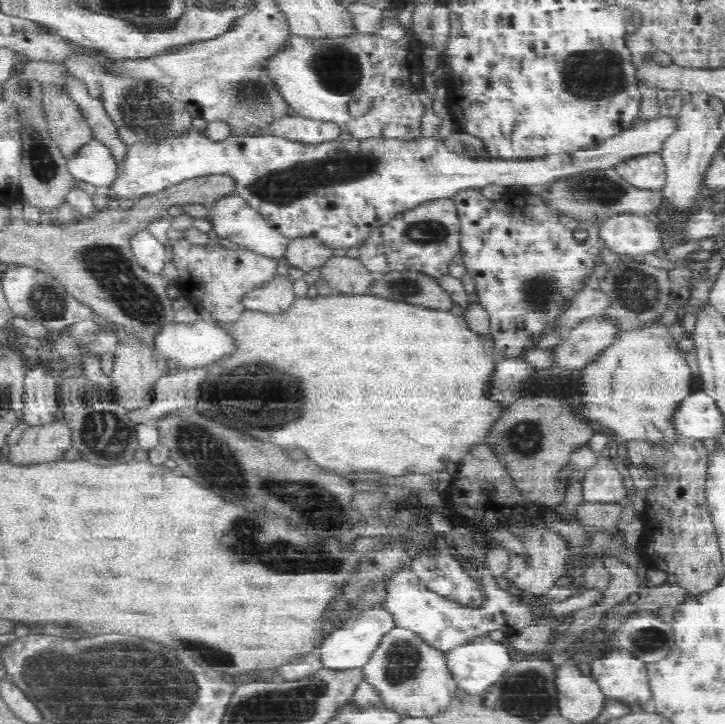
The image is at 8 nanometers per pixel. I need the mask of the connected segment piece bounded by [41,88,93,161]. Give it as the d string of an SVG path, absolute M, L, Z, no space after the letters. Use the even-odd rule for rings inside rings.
M60 88L46 90L41 99L51 139L66 160L75 159L80 149L93 138L91 128L78 106Z

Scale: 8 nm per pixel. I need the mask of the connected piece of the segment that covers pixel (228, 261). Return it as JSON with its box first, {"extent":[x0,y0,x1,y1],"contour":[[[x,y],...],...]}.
{"extent":[170,239,276,325],"contour":[[[180,239],[170,250],[173,265],[178,271],[174,285],[194,308],[201,314],[224,325],[234,322],[234,316],[241,316],[247,308],[242,303],[246,293],[258,284],[270,280],[276,272],[276,260],[254,252],[234,252],[216,241],[198,245],[188,239]]]}

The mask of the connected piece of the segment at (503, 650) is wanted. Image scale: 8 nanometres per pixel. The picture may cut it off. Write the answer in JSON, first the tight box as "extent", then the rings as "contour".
{"extent":[445,636,513,694],"contour":[[[489,636],[472,639],[467,643],[461,644],[456,648],[449,650],[445,654],[446,664],[449,666],[451,675],[458,682],[458,686],[470,694],[482,694],[486,692],[498,678],[502,678],[508,668],[513,663],[510,650],[506,648],[503,641],[495,642]]]}

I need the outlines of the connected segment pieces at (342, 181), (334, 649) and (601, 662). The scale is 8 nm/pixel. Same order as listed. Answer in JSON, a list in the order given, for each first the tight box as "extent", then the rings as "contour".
[{"extent":[107,116,680,249],"contour":[[[656,116],[645,121],[634,122],[629,129],[605,138],[598,145],[574,152],[549,154],[529,160],[471,158],[456,153],[450,141],[437,136],[424,136],[412,141],[366,139],[336,139],[320,144],[306,144],[294,139],[272,134],[257,137],[230,136],[221,141],[206,138],[200,130],[190,129],[181,137],[162,141],[161,144],[138,144],[127,147],[124,159],[119,164],[118,176],[107,186],[107,208],[129,206],[139,198],[157,193],[168,186],[210,174],[232,176],[234,190],[257,210],[270,226],[278,229],[287,239],[298,236],[316,237],[331,249],[359,247],[370,232],[390,222],[397,214],[438,198],[453,198],[461,190],[478,188],[490,184],[511,188],[515,185],[546,185],[588,171],[619,167],[633,158],[660,153],[664,143],[679,129],[680,116]]]},{"extent":[316,608,395,671],"contour":[[[380,608],[370,609],[358,617],[351,618],[340,630],[335,630],[334,634],[330,634],[330,638],[326,638],[326,642],[316,650],[316,652],[320,652],[322,667],[333,671],[360,669],[363,664],[368,662],[370,654],[376,650],[383,634],[386,634],[395,625],[390,613]]]},{"extent":[590,651,652,706],"contour":[[[628,651],[611,652],[592,661],[590,676],[608,698],[645,706],[652,701],[648,665]]]}]

